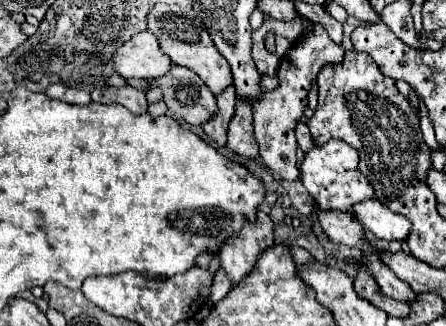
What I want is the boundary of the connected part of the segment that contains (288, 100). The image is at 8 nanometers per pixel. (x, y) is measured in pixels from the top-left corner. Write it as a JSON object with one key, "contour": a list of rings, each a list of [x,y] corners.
{"contour":[[[316,26],[312,34],[300,36],[296,44],[280,58],[280,66],[276,72],[278,88],[262,94],[262,100],[254,104],[254,132],[256,132],[258,146],[260,146],[260,158],[272,172],[280,174],[284,180],[300,178],[300,170],[296,166],[298,144],[296,144],[294,128],[302,118],[302,110],[306,106],[306,94],[310,90],[310,84],[324,64],[340,62],[342,56],[344,56],[344,48],[332,42],[322,26]]]}

